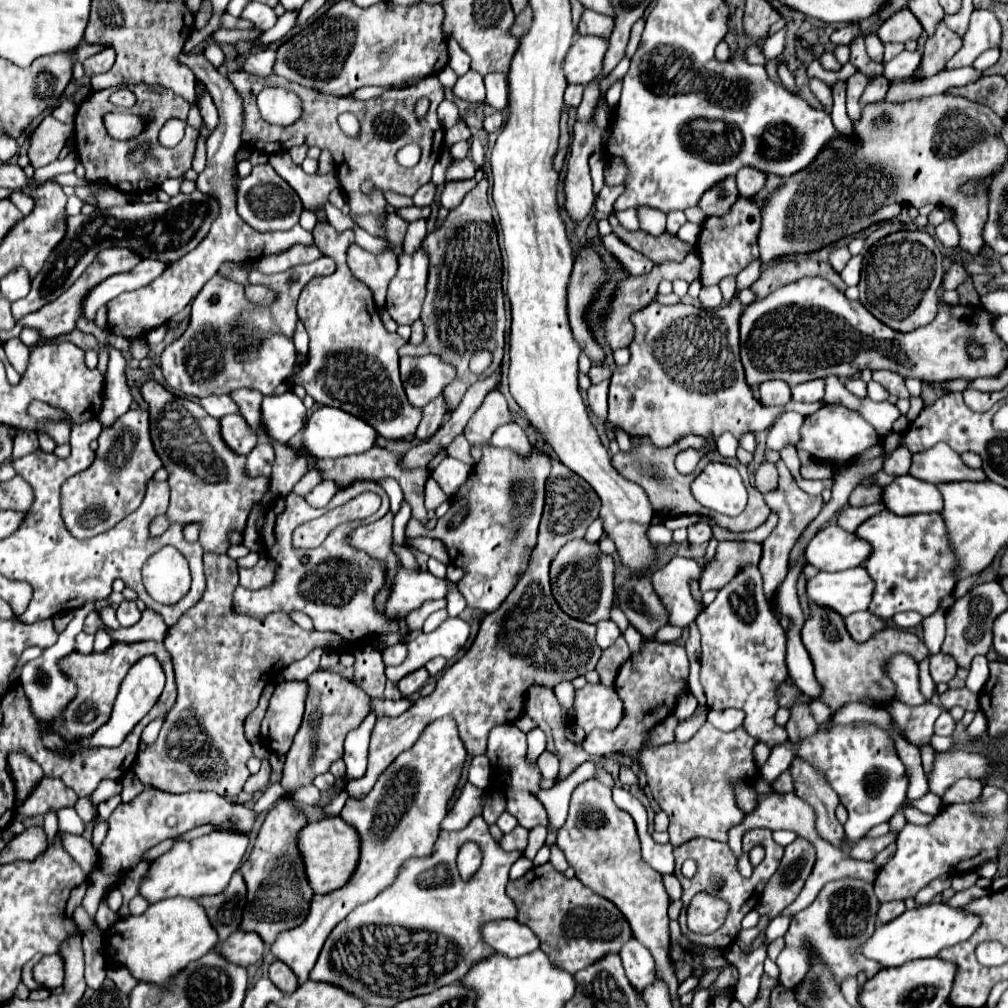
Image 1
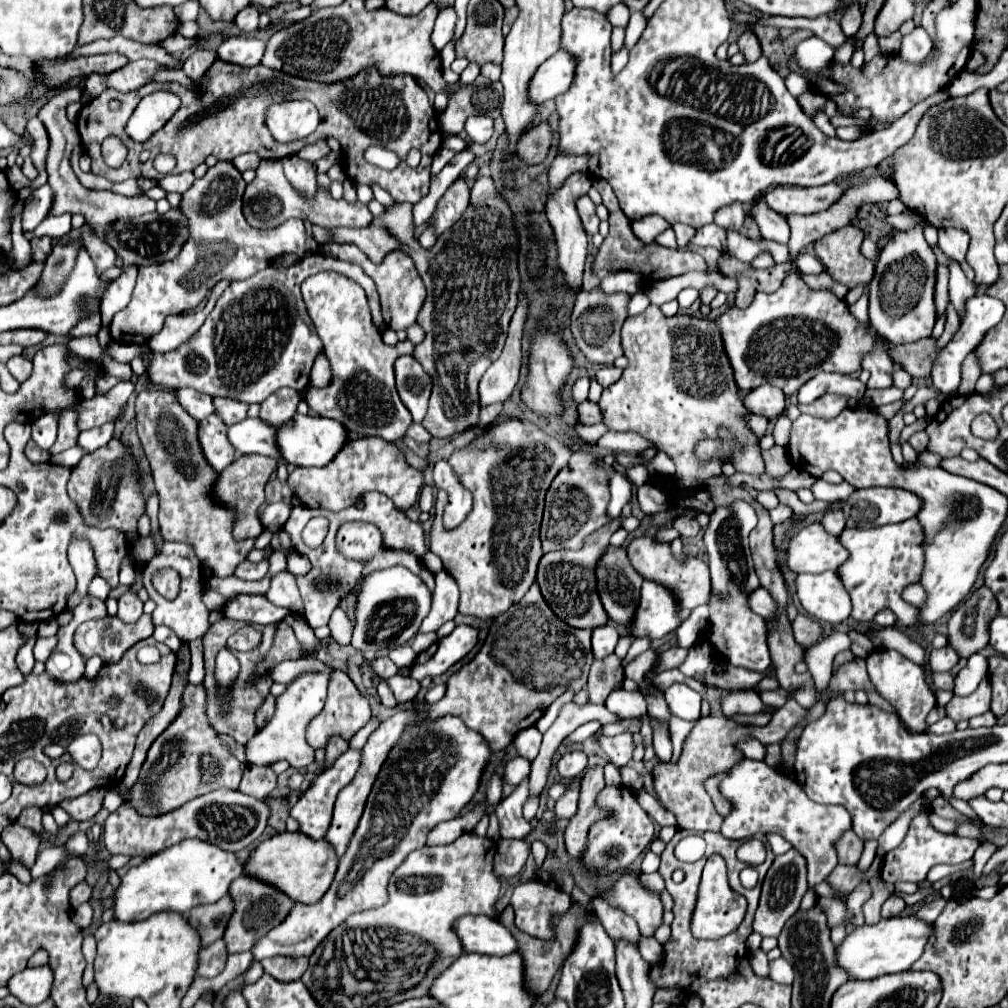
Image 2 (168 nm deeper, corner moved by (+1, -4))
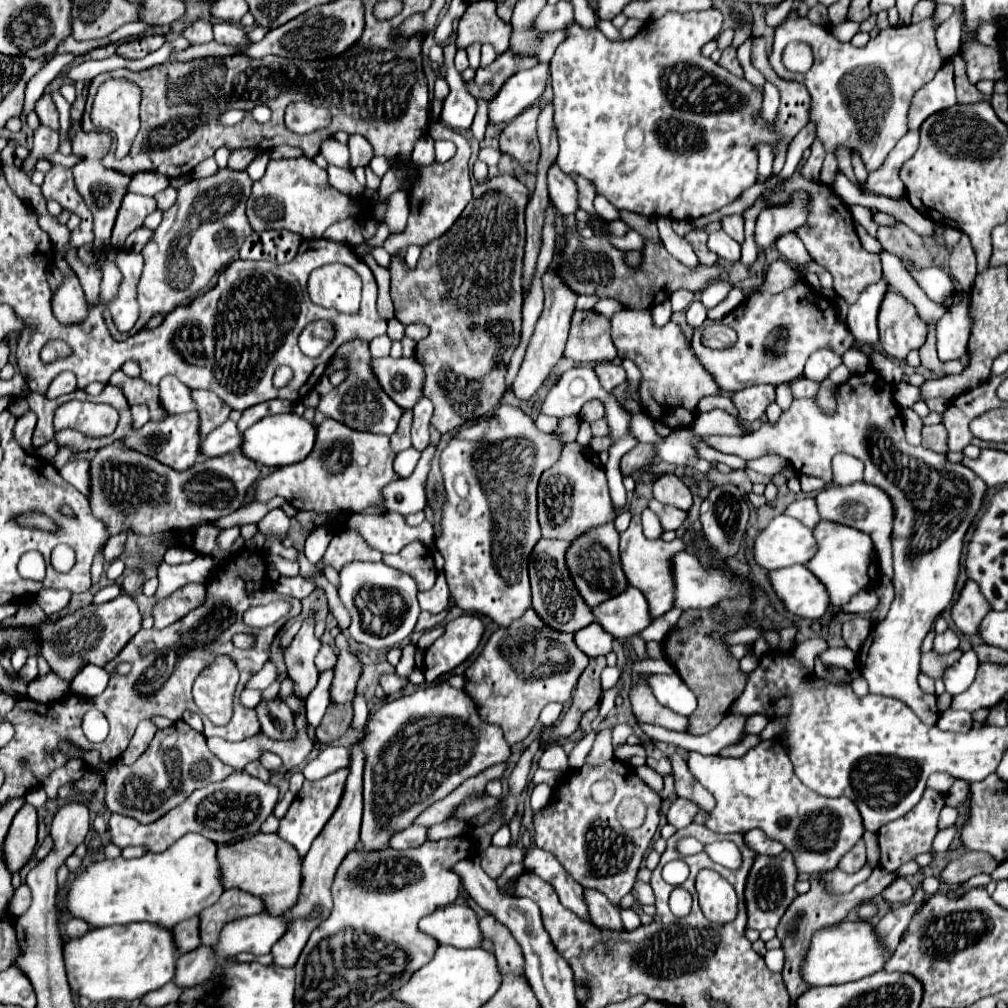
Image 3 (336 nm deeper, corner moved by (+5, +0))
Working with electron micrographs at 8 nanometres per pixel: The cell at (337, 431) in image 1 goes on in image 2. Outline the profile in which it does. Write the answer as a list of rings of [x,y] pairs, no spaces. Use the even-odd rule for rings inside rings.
[[[294,415],[286,425],[280,425],[278,447],[280,455],[286,463],[294,463],[300,467],[324,467],[328,465],[348,443],[348,431],[342,423],[328,417],[310,417],[310,415]]]

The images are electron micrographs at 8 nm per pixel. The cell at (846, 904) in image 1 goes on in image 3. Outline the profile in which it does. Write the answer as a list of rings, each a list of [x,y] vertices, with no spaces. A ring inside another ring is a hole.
[[[781,948],[768,950],[766,952],[766,965],[772,969],[772,971],[782,971],[784,966],[784,952]]]

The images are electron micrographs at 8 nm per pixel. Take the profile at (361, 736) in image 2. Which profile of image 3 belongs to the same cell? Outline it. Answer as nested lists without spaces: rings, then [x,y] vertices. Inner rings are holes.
[[[326,747],[320,751],[320,755],[316,759],[312,759],[306,767],[304,767],[304,777],[308,781],[316,781],[322,779],[330,773],[336,773],[338,769],[348,767],[348,747]]]

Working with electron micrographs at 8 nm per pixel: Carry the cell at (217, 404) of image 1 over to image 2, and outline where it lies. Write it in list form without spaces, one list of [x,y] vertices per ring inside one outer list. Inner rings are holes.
[[[182,389],[176,395],[178,395],[178,401],[182,403],[182,407],[186,407],[186,411],[190,415],[194,415],[194,419],[198,419],[198,421],[202,421],[202,419],[216,413],[214,401],[212,401],[210,395],[198,393],[194,389]]]

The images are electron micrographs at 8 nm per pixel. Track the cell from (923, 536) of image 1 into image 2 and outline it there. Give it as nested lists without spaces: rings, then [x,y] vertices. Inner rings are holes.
[[[916,517],[896,523],[896,525],[882,525],[882,527],[868,527],[868,529],[844,529],[844,533],[840,535],[840,541],[844,547],[848,547],[850,551],[850,559],[838,569],[838,575],[846,587],[846,591],[852,597],[852,617],[856,621],[864,621],[870,623],[874,621],[876,613],[882,609],[892,609],[898,617],[898,627],[900,629],[908,629],[920,623],[920,609],[906,603],[902,599],[902,591],[912,585],[912,583],[920,583],[922,577],[922,569],[924,569],[924,529],[920,525],[920,521]]]

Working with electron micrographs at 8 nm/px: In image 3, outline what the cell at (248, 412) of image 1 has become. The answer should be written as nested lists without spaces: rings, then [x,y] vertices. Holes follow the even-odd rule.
[[[196,389],[192,391],[192,399],[200,417],[200,437],[206,437],[212,429],[220,427],[230,415],[230,407],[212,391]]]

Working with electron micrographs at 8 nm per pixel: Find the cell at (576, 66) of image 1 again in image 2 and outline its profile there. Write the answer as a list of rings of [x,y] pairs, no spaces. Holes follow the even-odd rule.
[[[564,49],[554,53],[534,73],[534,79],[530,81],[530,97],[536,103],[544,103],[568,91],[576,75],[576,63],[578,59]]]

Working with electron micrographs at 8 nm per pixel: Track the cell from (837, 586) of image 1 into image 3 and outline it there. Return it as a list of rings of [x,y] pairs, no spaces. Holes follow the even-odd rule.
[[[804,565],[774,569],[768,581],[788,613],[804,619],[820,619],[826,613],[830,603],[826,589]]]

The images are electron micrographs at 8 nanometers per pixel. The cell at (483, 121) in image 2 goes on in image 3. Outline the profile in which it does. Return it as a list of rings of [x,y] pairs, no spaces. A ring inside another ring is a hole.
[[[454,37],[444,47],[444,53],[446,53],[446,65],[448,65],[448,77],[446,77],[446,81],[450,85],[450,93],[444,99],[440,121],[446,123],[452,129],[470,129],[472,119],[476,115],[476,99],[470,95],[468,83],[452,67],[452,59],[454,59],[454,53],[456,53]]]

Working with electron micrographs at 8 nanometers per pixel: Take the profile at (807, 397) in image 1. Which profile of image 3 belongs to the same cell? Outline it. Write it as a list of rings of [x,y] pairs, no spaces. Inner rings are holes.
[[[820,349],[814,355],[810,355],[804,369],[804,377],[814,379],[814,381],[824,381],[828,373],[840,363],[842,363],[842,357],[838,353],[834,353],[832,349]]]

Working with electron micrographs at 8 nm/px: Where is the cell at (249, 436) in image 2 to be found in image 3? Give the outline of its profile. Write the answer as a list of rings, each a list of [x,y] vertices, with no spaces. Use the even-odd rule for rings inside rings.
[[[228,419],[224,425],[214,429],[208,437],[200,441],[198,451],[202,457],[220,457],[220,455],[236,451],[238,443],[242,443],[242,435],[238,433],[236,423]]]

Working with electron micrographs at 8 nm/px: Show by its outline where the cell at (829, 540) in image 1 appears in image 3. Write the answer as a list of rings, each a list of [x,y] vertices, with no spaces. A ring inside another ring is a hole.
[[[786,515],[774,517],[754,539],[754,561],[766,571],[782,569],[798,563],[806,565],[814,557],[814,551],[816,551],[816,543],[812,537],[812,529],[804,527],[798,519],[792,519]]]

